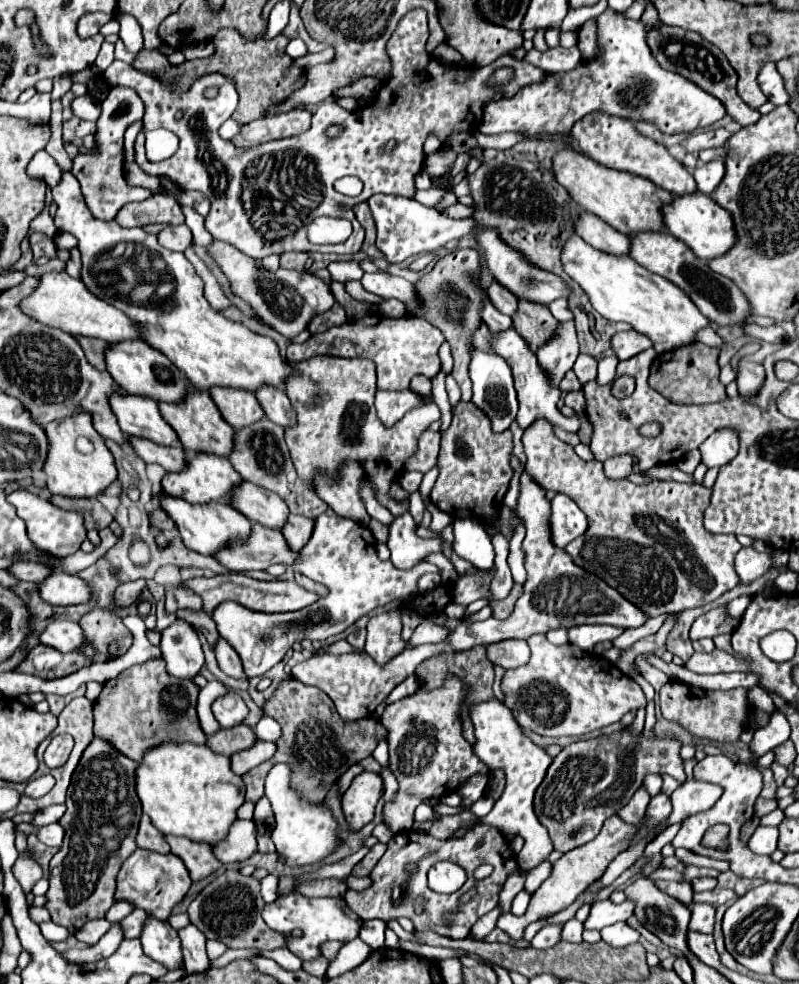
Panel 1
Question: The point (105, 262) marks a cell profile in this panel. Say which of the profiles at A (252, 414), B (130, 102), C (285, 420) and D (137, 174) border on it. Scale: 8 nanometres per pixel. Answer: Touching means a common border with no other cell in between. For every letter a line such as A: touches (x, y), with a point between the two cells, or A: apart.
A: touches (232, 388)
B: touches (85, 201)
C: touches (269, 386)
D: apart

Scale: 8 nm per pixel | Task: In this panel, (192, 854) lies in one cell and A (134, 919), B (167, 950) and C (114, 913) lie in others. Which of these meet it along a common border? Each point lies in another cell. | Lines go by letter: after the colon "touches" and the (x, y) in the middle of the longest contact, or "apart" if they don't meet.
A: apart
B: apart
C: apart

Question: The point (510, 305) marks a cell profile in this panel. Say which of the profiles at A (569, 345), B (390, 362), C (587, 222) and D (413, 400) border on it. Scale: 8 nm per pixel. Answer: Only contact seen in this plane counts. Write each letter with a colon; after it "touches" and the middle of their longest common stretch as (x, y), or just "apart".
A: apart
B: apart
C: apart
D: apart

